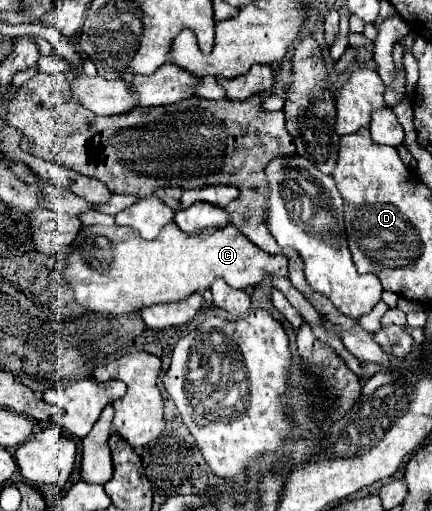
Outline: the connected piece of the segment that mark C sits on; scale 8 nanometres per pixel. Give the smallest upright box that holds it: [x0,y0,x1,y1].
[52,222,288,318]

